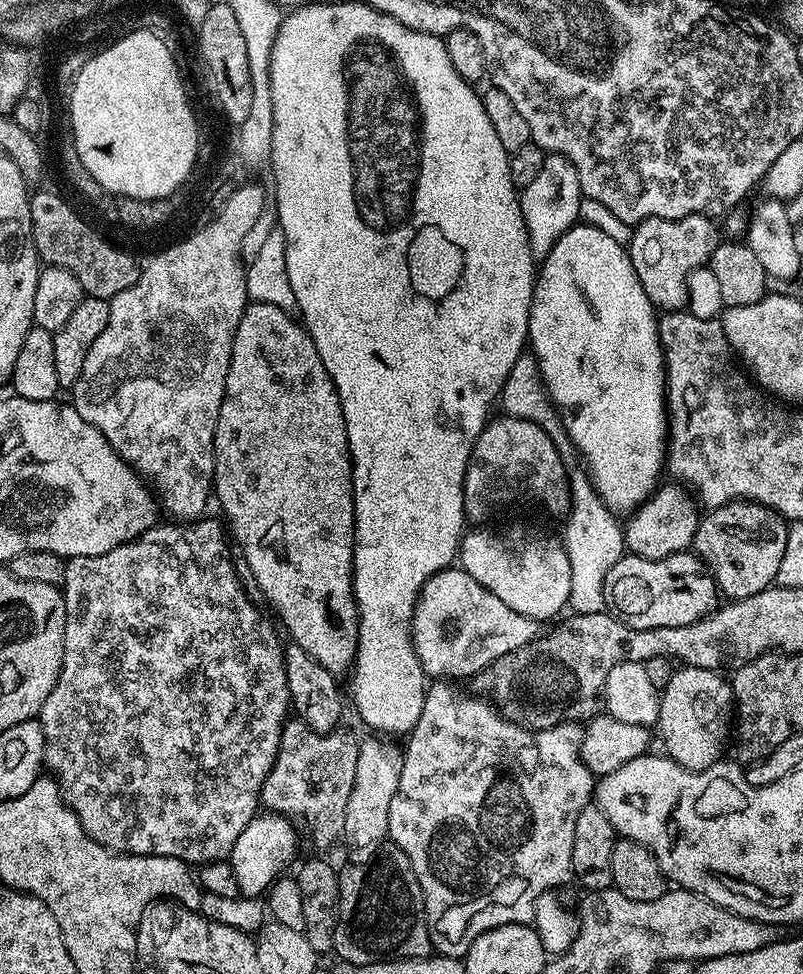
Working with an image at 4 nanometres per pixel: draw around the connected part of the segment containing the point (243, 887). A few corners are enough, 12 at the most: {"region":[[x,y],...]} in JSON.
{"region":[[258,814],[230,863],[241,897],[260,898],[296,856],[297,825]]}

